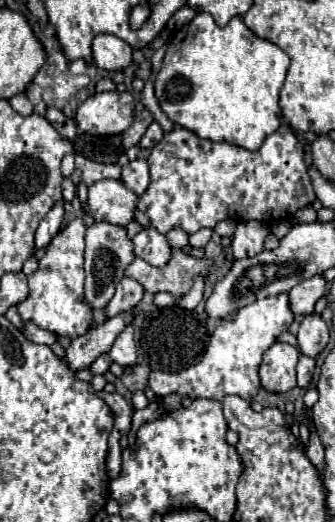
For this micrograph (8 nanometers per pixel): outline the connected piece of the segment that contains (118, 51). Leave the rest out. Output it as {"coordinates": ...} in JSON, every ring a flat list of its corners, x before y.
{"coordinates":[[98,34,92,40,92,60,102,70,122,70,132,62,132,48,112,34]]}

